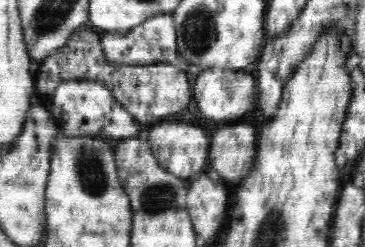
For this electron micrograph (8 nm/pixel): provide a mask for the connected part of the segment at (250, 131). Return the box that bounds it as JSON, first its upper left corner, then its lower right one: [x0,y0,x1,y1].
[208,124,256,187]

